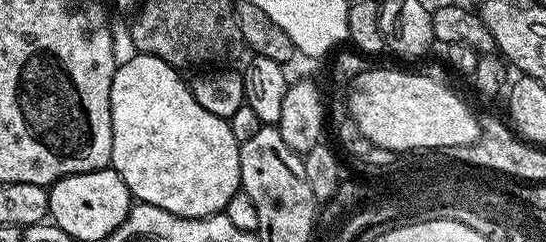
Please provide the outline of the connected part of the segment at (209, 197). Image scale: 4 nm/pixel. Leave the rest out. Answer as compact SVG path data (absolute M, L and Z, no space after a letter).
M136 53L129 61L121 60L116 66L116 74L110 87L110 119L112 120L112 159L111 168L126 183L126 187L131 191L133 198L137 202L154 207L162 207L162 211L170 211L179 217L213 217L216 213L223 213L226 203L234 199L236 193L241 192L240 188L240 142L234 139L234 134L229 125L229 119L220 118L211 114L198 103L189 82L183 81L181 74L174 66L168 65L162 59L154 55Z

